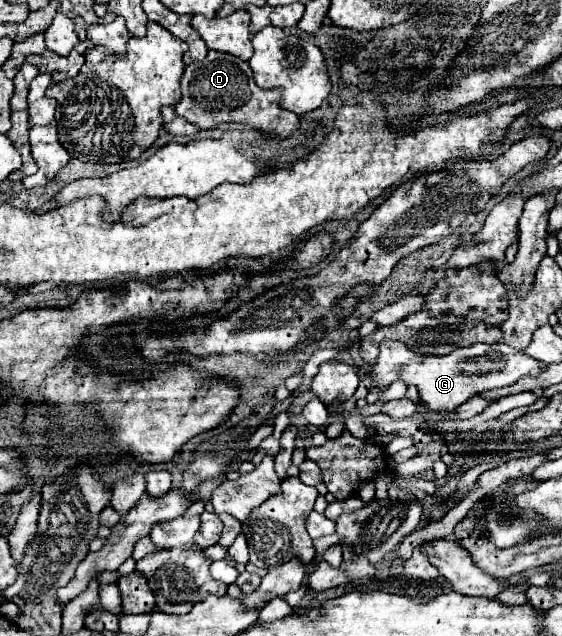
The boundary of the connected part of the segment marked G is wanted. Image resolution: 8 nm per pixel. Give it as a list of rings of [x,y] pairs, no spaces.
[[[385,340],[381,342],[379,350],[381,352],[375,366],[367,370],[371,376],[369,388],[385,390],[393,382],[401,380],[405,386],[415,386],[419,390],[423,406],[431,412],[453,412],[473,394],[485,394],[493,388],[511,386],[523,376],[537,376],[545,366],[543,362],[505,344],[473,344],[467,348],[457,348],[445,356],[431,356],[409,350],[409,346],[405,346],[401,340]]]

